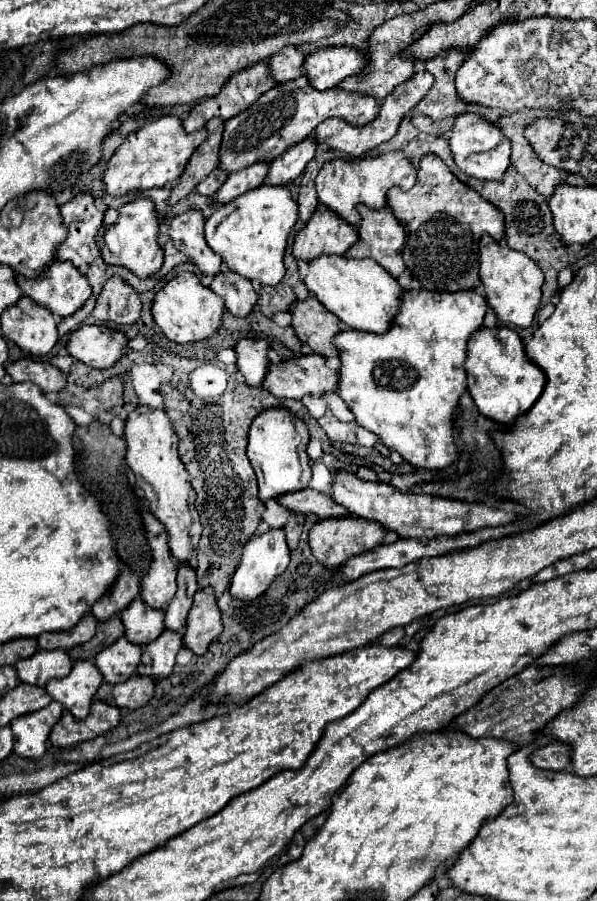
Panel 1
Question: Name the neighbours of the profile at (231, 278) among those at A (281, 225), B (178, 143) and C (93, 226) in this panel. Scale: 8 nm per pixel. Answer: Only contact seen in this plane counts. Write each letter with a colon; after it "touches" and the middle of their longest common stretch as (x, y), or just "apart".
A: touches (239, 274)
B: apart
C: apart

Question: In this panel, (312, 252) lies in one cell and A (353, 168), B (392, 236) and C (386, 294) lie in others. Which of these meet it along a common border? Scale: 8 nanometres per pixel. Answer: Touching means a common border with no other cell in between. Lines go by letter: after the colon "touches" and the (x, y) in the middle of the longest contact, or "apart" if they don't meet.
A: touches (341, 217)
B: touches (355, 243)
C: touches (325, 254)

